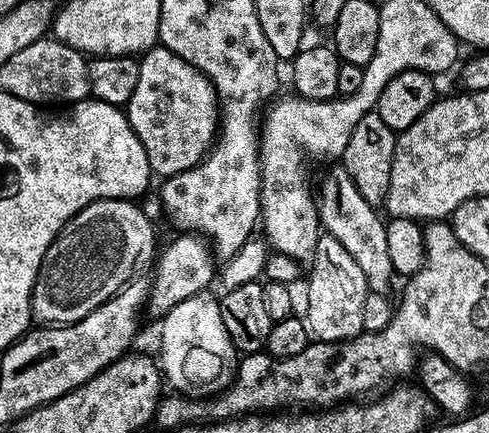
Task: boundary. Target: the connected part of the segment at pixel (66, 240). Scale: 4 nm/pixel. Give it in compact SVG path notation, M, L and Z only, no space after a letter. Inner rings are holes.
M103 198L82 208L82 212L78 212L62 228L42 260L32 289L32 316L37 323L67 324L90 316L90 312L94 312L103 302L110 300L128 285L137 273L136 265L139 262L153 261L158 250L156 230L152 227L151 220L136 205L135 201L123 198Z

